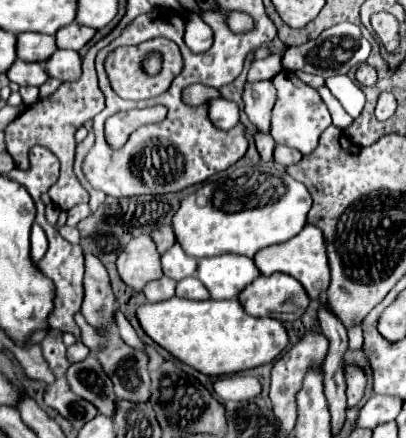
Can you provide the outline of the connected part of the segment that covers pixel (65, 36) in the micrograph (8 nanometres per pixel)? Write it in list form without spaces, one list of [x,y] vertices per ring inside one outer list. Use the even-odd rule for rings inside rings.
[[[72,22],[70,26],[64,26],[62,30],[58,30],[56,34],[56,44],[58,48],[68,48],[68,50],[82,50],[92,36],[96,34],[94,28],[86,28],[78,22]]]

